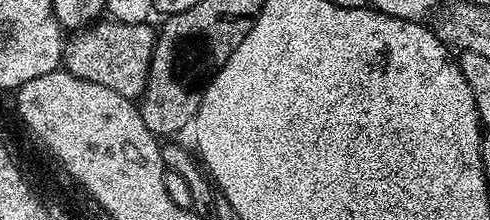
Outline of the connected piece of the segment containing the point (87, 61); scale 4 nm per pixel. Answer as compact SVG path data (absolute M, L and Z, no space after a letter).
M111 18L95 21L69 37L62 62L65 71L84 81L98 82L110 90L135 101L144 95L148 81L148 67L156 45L157 29L151 23L118 22Z

